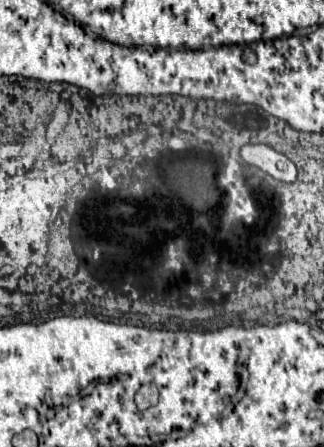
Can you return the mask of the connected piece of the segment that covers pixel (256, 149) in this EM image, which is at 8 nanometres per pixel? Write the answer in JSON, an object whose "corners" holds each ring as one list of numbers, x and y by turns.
{"corners":[[248,144,242,146,240,150,244,162,248,162,250,166,260,168,262,172,270,174,276,180,282,182,296,182,296,166,290,158,286,158,284,154,276,152,274,148,266,146,266,144]]}

